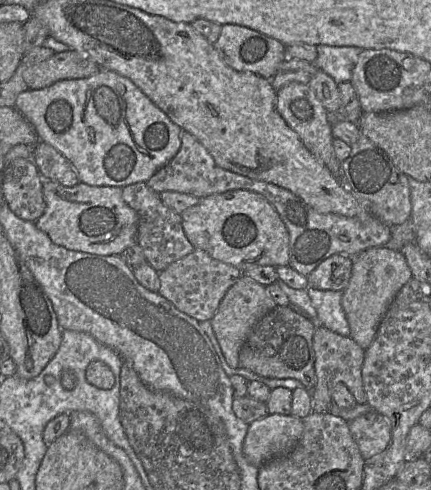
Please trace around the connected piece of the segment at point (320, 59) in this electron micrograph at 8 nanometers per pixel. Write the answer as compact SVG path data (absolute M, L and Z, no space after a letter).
M317 45L316 49L317 57L311 63L317 69L328 74L337 85L351 81L352 72L362 48Z

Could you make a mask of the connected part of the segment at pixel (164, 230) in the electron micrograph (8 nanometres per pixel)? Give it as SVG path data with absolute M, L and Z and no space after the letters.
M146 182L122 187L122 198L137 213L136 242L142 249L146 262L157 272L195 249L184 233L181 215L167 207L160 199L159 193L148 187Z

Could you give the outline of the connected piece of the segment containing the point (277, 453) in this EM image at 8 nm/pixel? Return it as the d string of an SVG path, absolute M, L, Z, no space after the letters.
M267 414L248 425L243 441L243 455L257 467L288 455L303 434L302 419L293 415Z

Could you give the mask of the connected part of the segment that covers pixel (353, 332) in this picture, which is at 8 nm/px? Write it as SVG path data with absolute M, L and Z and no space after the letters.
M387 246L372 247L352 257L352 275L343 291L342 307L350 326L350 337L366 350L394 298L412 278L412 272L402 251Z

